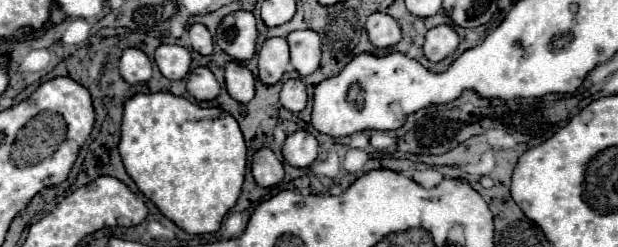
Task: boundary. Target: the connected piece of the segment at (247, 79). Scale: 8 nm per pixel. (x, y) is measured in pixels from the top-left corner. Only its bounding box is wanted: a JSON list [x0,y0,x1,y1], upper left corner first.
[226,61,254,103]

